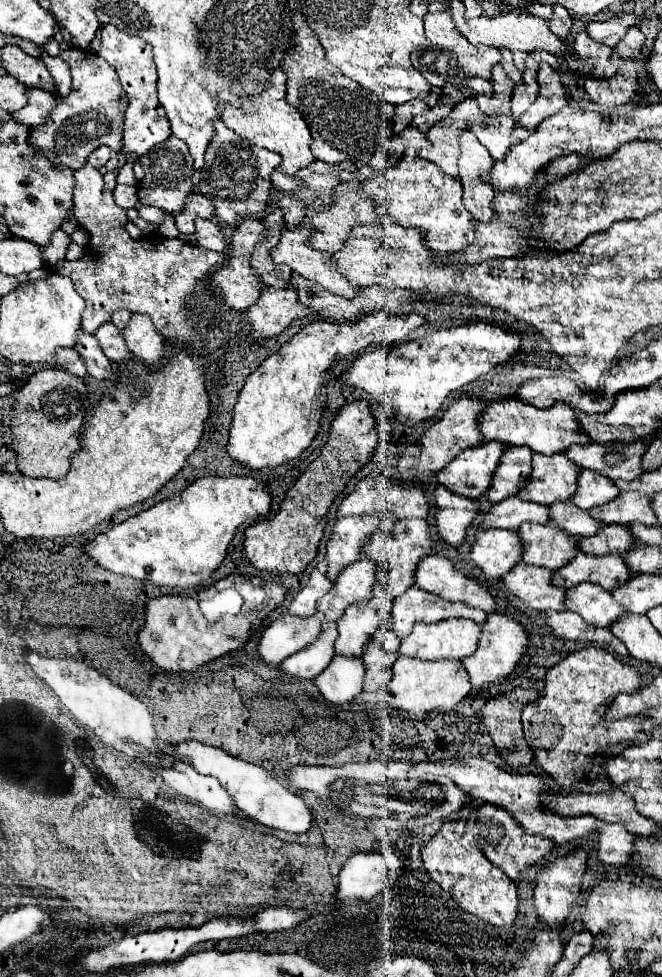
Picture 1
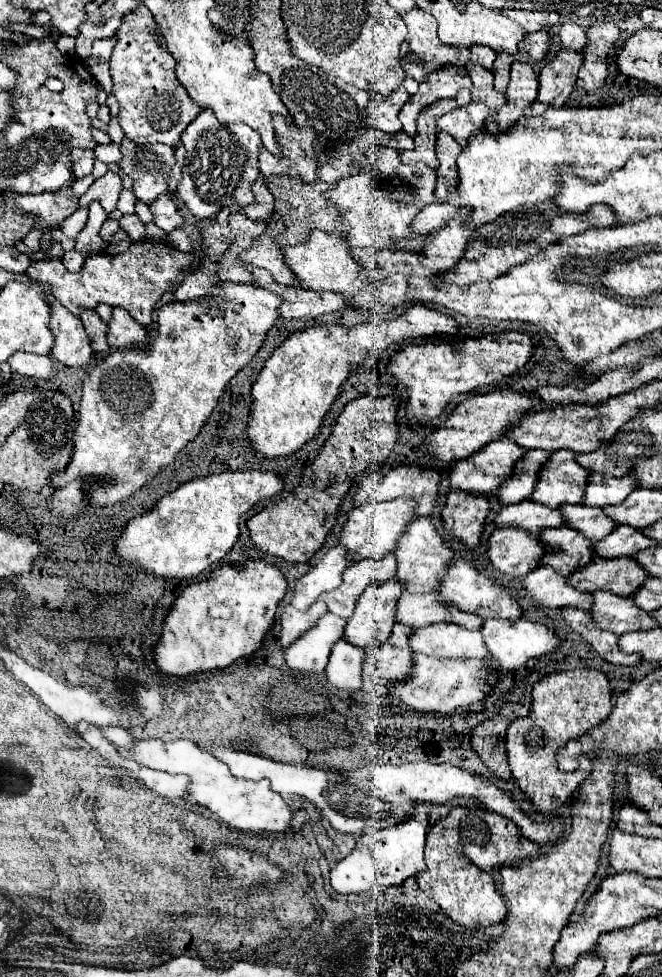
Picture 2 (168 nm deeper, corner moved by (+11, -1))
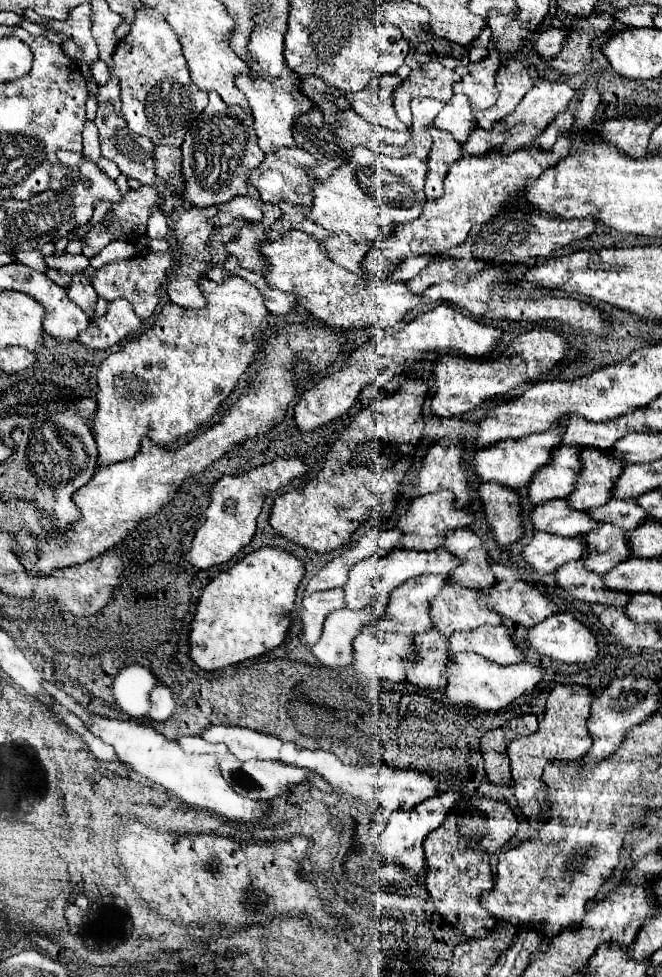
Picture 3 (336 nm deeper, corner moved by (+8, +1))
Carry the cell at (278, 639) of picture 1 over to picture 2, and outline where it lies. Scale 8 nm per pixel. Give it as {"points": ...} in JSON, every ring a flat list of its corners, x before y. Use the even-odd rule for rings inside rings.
{"points":[[314,602,306,612,300,612,296,610,294,606,286,606,284,608,284,614,280,618,282,622,282,630,280,630,280,642,282,642,282,648,288,648,294,640,298,640,308,628,312,628,318,618,322,614,326,614,328,608,324,602]]}

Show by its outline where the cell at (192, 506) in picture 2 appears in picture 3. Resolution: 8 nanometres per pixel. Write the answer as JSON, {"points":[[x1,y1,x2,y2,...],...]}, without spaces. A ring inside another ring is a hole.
{"points":[[287,458,287,460,275,460,271,464,263,464,247,474,219,478,219,482,215,482,211,490,211,502,205,510,205,522,201,524,201,528,197,528,195,532,197,538,193,538,191,548,181,552,181,556,197,570,205,570,227,562,253,538,257,516,261,512,267,490,277,490,305,472,306,467,301,464,301,460]]}

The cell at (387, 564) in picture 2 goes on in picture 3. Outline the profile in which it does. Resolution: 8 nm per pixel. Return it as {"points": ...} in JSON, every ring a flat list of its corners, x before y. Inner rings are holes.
{"points":[[435,548,435,550,391,550,389,554,383,556,373,556,367,560,357,562,351,572,349,572,349,580,343,586,345,592,345,606,349,610,361,610,365,608,369,602,373,602,373,598,381,596,389,596,389,592,393,588,397,588,399,584,403,584,409,578,415,578,419,574,425,572,435,572,435,574,449,574,453,568,457,566,457,560,453,558,451,552,443,550,443,548]]}

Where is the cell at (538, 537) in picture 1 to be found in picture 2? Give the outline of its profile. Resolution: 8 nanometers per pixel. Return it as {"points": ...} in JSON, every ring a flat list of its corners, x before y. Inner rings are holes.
{"points":[[568,526,540,532,542,540,548,540,548,556,542,564,552,566,562,576,574,574,578,568,594,558,594,544,580,532]]}

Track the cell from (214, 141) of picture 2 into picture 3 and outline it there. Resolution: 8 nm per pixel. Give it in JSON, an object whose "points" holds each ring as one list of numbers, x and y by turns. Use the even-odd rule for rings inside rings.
{"points":[[209,92,209,104,191,124,181,150,183,184,179,188,179,196,185,204,195,208,225,204,235,196,247,196,249,172,257,168,265,158,263,150,257,146,253,118,239,106,225,106,225,102,215,92]]}

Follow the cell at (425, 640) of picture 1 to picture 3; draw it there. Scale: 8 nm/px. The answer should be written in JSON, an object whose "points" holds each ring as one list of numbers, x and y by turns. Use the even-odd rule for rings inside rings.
{"points":[[479,626,471,632,453,632,447,638,449,654,475,652,497,664,519,664,525,660,523,652,513,646,505,626]]}

